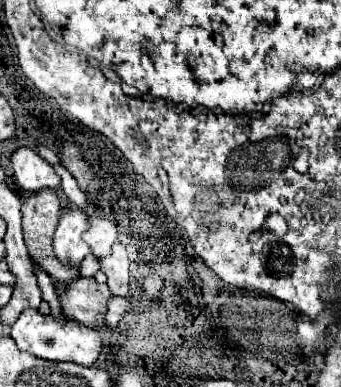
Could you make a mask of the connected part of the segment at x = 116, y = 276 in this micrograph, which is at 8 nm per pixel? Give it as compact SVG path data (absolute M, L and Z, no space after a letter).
M115 244L111 254L99 258L101 272L107 274L107 286L115 296L127 296L131 290L131 260L121 244Z

